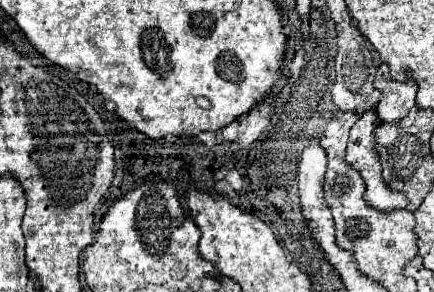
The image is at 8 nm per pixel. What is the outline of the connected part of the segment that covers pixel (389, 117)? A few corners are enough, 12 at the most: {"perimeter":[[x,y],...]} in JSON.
{"perimeter":[[387,66],[377,68],[381,122],[405,118],[415,106],[417,84],[395,82]]}

